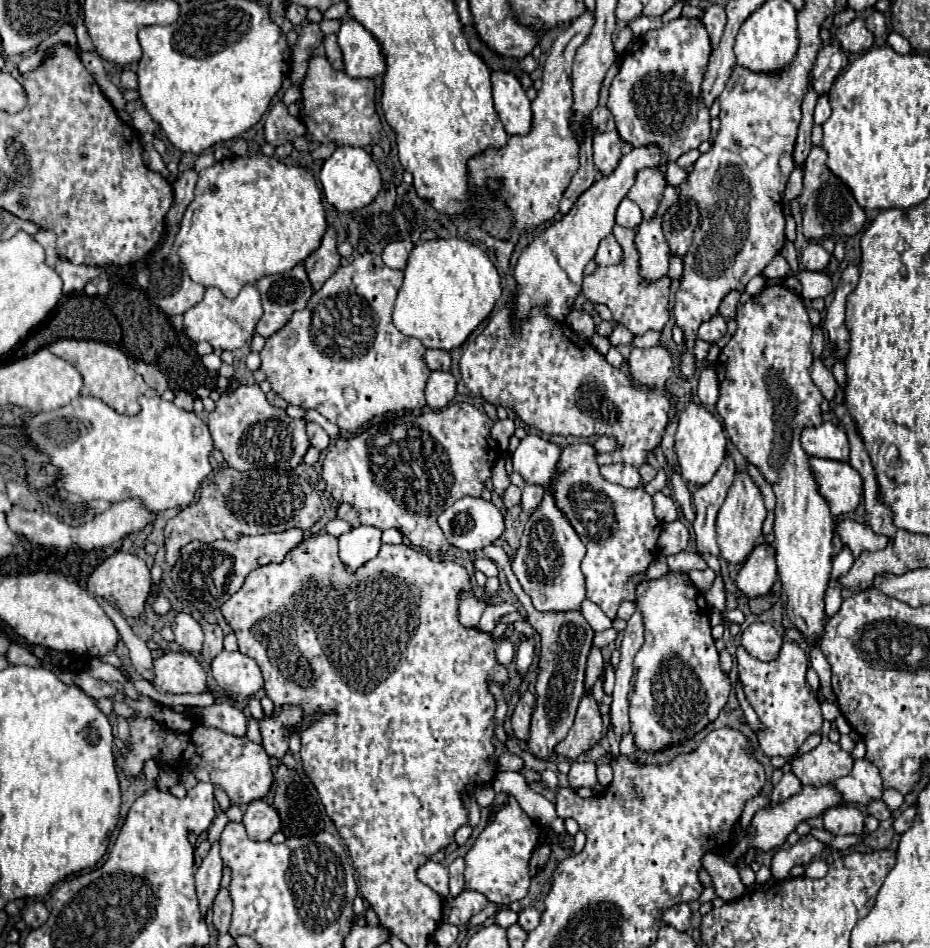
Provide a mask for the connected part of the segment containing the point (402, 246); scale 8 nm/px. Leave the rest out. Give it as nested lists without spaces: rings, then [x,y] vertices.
[[[392,241],[384,247],[382,251],[382,261],[390,267],[390,269],[404,269],[406,267],[406,259],[412,251],[412,241]]]

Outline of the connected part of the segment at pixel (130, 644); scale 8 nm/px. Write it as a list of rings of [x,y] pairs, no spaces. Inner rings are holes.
[[[96,599],[100,605],[102,605],[102,609],[106,611],[106,615],[114,621],[114,625],[116,625],[116,629],[118,629],[118,633],[120,633],[120,639],[126,643],[126,647],[128,647],[128,651],[130,651],[130,661],[132,661],[132,667],[146,679],[146,681],[154,681],[154,669],[152,669],[152,655],[150,655],[150,649],[148,649],[148,645],[144,643],[144,641],[140,641],[134,633],[132,633],[132,629],[130,629],[130,625],[126,623],[126,619],[120,615],[120,611],[116,609],[116,607],[112,607],[110,603],[106,603],[104,599]]]

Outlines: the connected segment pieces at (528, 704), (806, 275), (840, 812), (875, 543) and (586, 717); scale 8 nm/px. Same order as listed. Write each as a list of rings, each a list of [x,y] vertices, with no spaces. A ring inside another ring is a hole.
[[[524,693],[516,707],[514,707],[514,713],[512,713],[512,729],[514,729],[514,735],[522,741],[528,741],[530,739],[530,717],[532,717],[532,707],[534,707],[534,695],[532,693]]]
[[[802,269],[798,273],[798,279],[802,281],[802,295],[808,299],[816,299],[816,297],[826,297],[834,291],[832,281],[826,273],[812,273]]]
[[[853,805],[828,809],[823,816],[824,829],[832,835],[852,835],[864,831],[864,813]]]
[[[852,519],[838,521],[836,523],[836,531],[838,531],[842,543],[850,547],[850,551],[854,553],[854,557],[860,557],[862,551],[884,549],[884,545],[888,543],[886,537],[880,537],[880,535],[872,533],[872,529],[868,525],[856,523]]]
[[[586,691],[578,705],[578,713],[572,729],[554,747],[554,753],[564,759],[576,759],[578,755],[590,751],[596,743],[600,743],[602,731],[604,731],[604,723],[598,711],[598,701],[594,699],[592,691]]]

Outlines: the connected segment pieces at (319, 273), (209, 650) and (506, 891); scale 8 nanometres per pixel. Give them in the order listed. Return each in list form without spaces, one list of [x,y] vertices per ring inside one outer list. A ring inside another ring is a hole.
[[[328,225],[326,235],[322,239],[322,245],[310,253],[304,261],[306,273],[310,277],[312,289],[320,291],[326,279],[340,267],[340,253],[338,253],[338,243],[336,243],[336,231],[332,225]]]
[[[194,611],[192,617],[202,625],[204,629],[204,647],[202,647],[202,659],[212,663],[212,659],[222,651],[222,641],[224,641],[224,633],[220,629],[220,625],[210,625],[204,621],[204,617]]]
[[[510,797],[508,803],[496,813],[494,821],[478,835],[478,839],[464,857],[466,889],[480,891],[488,901],[500,905],[522,901],[530,887],[528,863],[540,843],[540,833],[540,825],[522,811],[520,803],[514,797]]]

